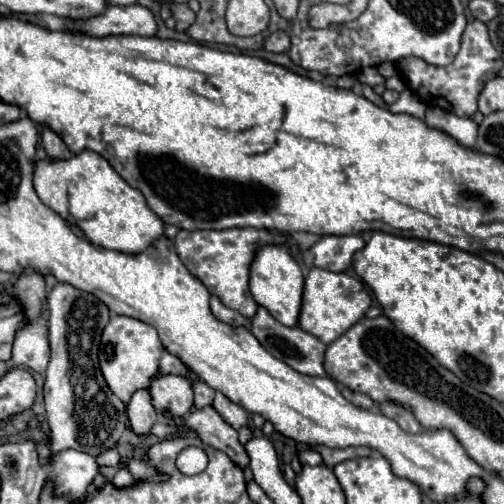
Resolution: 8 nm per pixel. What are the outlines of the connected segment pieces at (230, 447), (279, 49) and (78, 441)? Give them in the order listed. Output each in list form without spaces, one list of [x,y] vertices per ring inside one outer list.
[[[214,407],[192,411],[186,425],[190,425],[206,445],[224,451],[236,465],[246,467],[250,463],[244,445],[238,441],[238,431],[226,423]]]
[[[276,31],[264,41],[264,49],[272,53],[286,53],[290,49],[290,37],[286,31]]]
[[[58,283],[48,297],[48,341],[52,349],[52,357],[46,369],[46,383],[44,383],[44,405],[46,417],[50,425],[50,453],[56,455],[66,449],[84,451],[88,455],[98,457],[106,449],[116,447],[120,435],[126,429],[126,405],[110,391],[106,385],[100,365],[98,365],[98,345],[104,325],[108,323],[106,305],[94,297],[92,293],[80,291],[72,285]]]

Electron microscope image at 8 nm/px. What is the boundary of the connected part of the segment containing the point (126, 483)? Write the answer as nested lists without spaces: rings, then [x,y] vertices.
[[[118,469],[116,471],[116,475],[114,475],[114,479],[112,479],[112,485],[114,487],[118,487],[118,489],[124,489],[124,487],[132,487],[136,481],[134,481],[134,477],[130,475],[130,471],[126,471],[126,469]]]

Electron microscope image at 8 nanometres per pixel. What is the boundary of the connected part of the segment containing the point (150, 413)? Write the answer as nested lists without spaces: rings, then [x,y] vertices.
[[[136,391],[128,405],[128,419],[130,427],[136,435],[150,435],[152,425],[158,421],[158,413],[150,403],[148,391]]]

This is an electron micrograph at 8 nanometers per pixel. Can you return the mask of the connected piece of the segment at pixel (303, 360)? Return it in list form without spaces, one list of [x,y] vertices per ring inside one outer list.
[[[260,307],[256,317],[252,319],[252,335],[262,343],[262,347],[268,353],[272,353],[274,357],[284,361],[286,365],[290,365],[298,373],[312,375],[312,377],[316,377],[316,375],[318,377],[326,377],[326,369],[324,369],[326,343],[322,343],[318,337],[302,331],[300,327],[284,327],[284,325],[280,325],[264,307]]]

